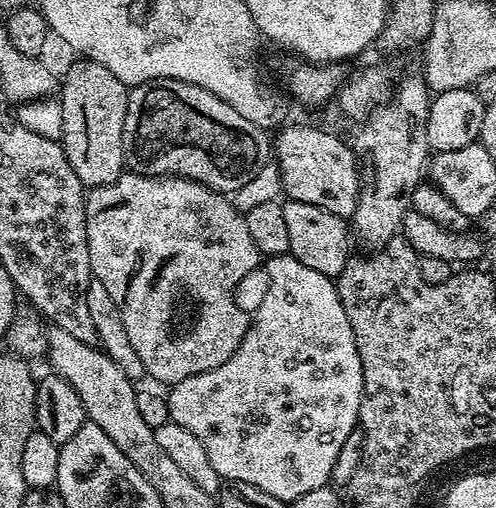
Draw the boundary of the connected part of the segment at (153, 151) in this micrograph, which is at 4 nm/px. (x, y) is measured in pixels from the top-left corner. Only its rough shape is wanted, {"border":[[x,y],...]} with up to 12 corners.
{"border":[[203,87],[129,89],[126,166],[236,194],[271,137]]}

